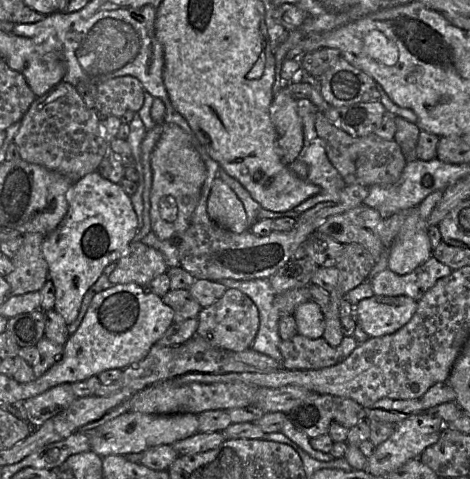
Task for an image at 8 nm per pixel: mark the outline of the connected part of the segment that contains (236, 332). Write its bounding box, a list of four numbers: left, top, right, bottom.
[196,289,259,352]

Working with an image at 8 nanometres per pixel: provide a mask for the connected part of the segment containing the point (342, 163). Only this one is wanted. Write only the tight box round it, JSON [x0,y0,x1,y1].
[315,111,407,186]

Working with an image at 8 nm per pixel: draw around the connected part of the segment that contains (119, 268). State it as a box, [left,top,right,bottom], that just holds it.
[108,241,168,286]

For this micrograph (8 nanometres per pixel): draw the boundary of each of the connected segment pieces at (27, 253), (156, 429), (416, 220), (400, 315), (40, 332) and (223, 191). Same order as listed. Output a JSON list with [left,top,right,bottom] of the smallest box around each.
[[5,232,49,296],[83,412,198,456],[388,191,444,275],[355,294,417,337],[6,309,45,347],[207,176,249,232]]

